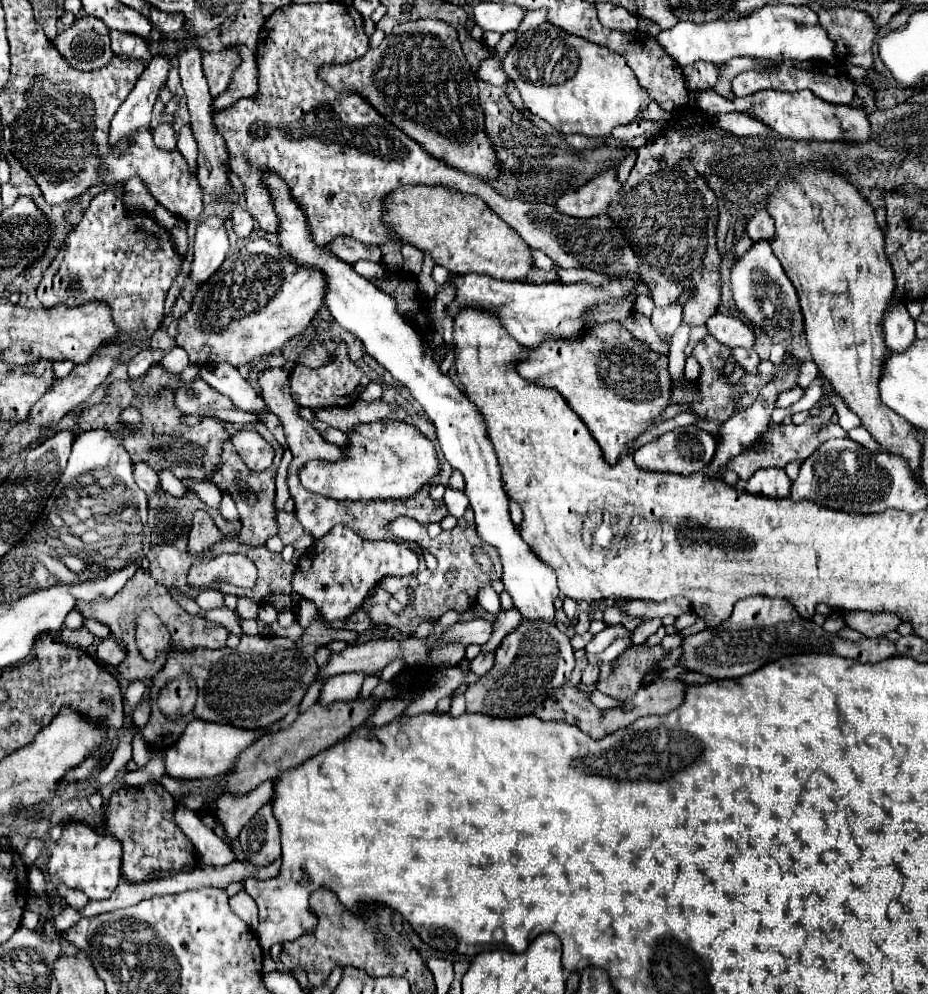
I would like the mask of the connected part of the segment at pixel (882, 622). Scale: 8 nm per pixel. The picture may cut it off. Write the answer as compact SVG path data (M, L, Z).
M850 611L844 613L844 621L850 629L860 631L866 637L882 637L900 625L900 617L894 613L872 613L872 611Z

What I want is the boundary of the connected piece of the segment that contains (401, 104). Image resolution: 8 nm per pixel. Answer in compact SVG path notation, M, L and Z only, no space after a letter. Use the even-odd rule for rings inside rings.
M420 19L420 21L408 21L398 25L380 47L368 49L360 61L346 63L346 65L322 65L318 69L318 77L326 81L334 91L356 91L368 103L382 113L382 117L388 117L392 125L402 129L408 137L418 141L426 151L430 151L432 157L440 157L448 165L478 175L484 179L498 179L502 165L498 163L496 151L490 143L490 137L484 127L484 111L478 103L478 81L464 59L458 33L440 19Z

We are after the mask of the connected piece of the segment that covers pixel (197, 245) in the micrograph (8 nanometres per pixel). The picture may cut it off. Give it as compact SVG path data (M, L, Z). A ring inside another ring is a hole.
M218 215L206 217L196 227L194 237L194 261L192 261L192 279L196 285L204 283L224 261L230 249L230 239L224 227L224 219Z

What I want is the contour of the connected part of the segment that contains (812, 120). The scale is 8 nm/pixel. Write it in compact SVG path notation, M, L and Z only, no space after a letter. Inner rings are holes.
M706 89L706 91L690 93L690 99L694 107L710 115L720 115L720 113L730 113L730 111L748 113L750 117L768 125L780 137L788 137L788 139L798 139L798 141L802 139L816 139L816 141L840 141L840 139L866 141L870 139L870 123L862 109L852 107L852 105L826 103L818 99L814 93L810 93L808 89L794 91L794 93L766 89L766 91L758 91L758 93L752 93L742 99L734 99L734 101L720 97L714 89Z

